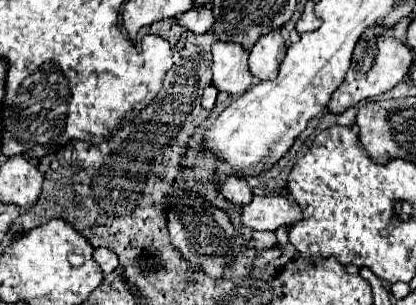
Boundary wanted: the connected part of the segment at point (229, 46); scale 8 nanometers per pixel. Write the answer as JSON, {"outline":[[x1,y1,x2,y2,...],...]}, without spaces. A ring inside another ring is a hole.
{"outline":[[215,40,215,44,213,44,213,84,223,92,241,96,253,84,253,74,249,70,247,60,249,60,249,52,245,48,241,48,239,44]]}

